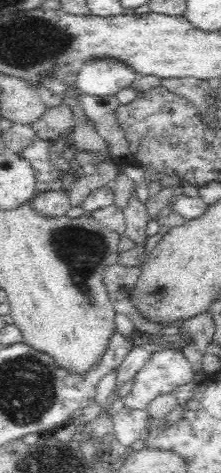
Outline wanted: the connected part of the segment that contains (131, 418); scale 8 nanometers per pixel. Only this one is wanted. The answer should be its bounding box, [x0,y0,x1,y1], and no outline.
[111,407,148,448]

